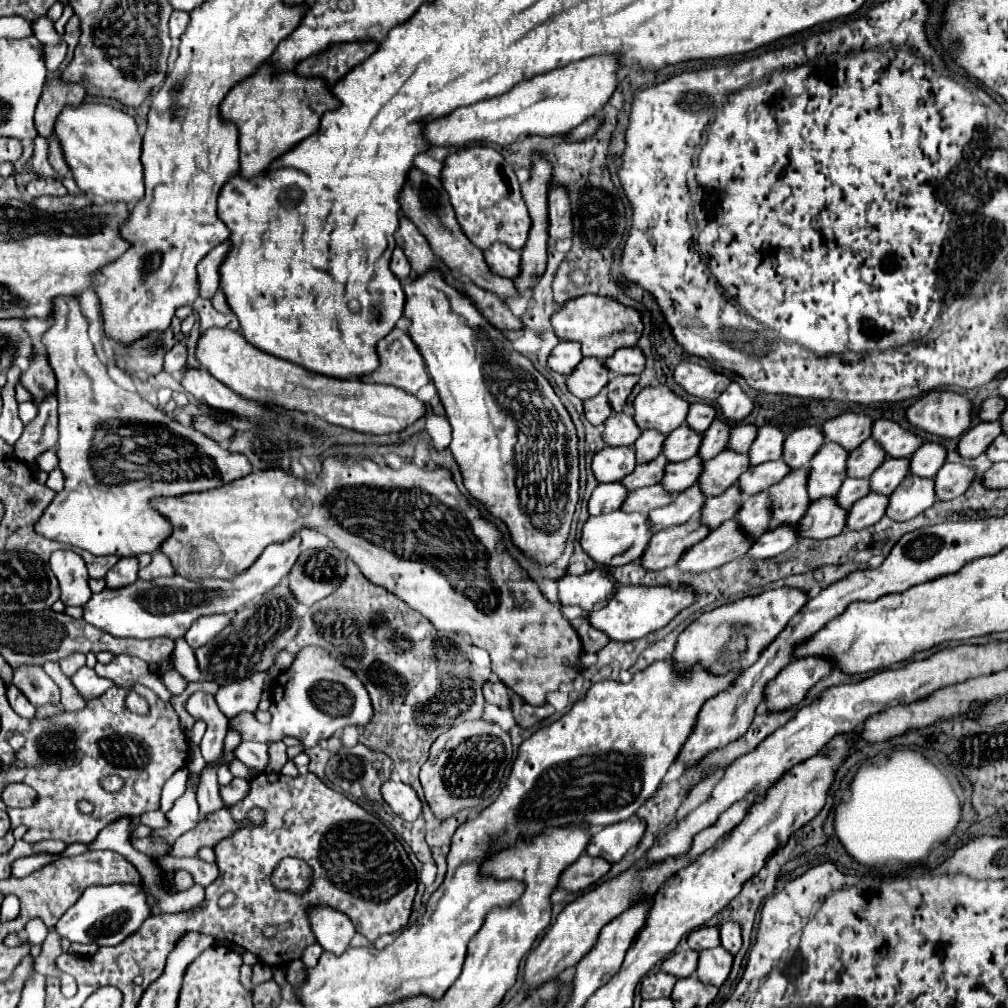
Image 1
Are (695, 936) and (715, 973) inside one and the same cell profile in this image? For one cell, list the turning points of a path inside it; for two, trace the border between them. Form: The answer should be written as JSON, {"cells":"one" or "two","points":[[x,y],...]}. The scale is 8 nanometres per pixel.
{"cells":"two","points":[[699,954],[701,952],[704,952],[706,949],[713,949],[714,947],[720,946]]}

